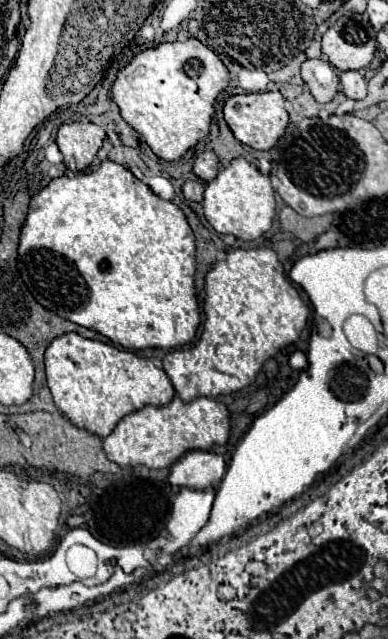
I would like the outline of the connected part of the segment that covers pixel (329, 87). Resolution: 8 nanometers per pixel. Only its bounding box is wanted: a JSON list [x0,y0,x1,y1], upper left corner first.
[301,60,339,102]

